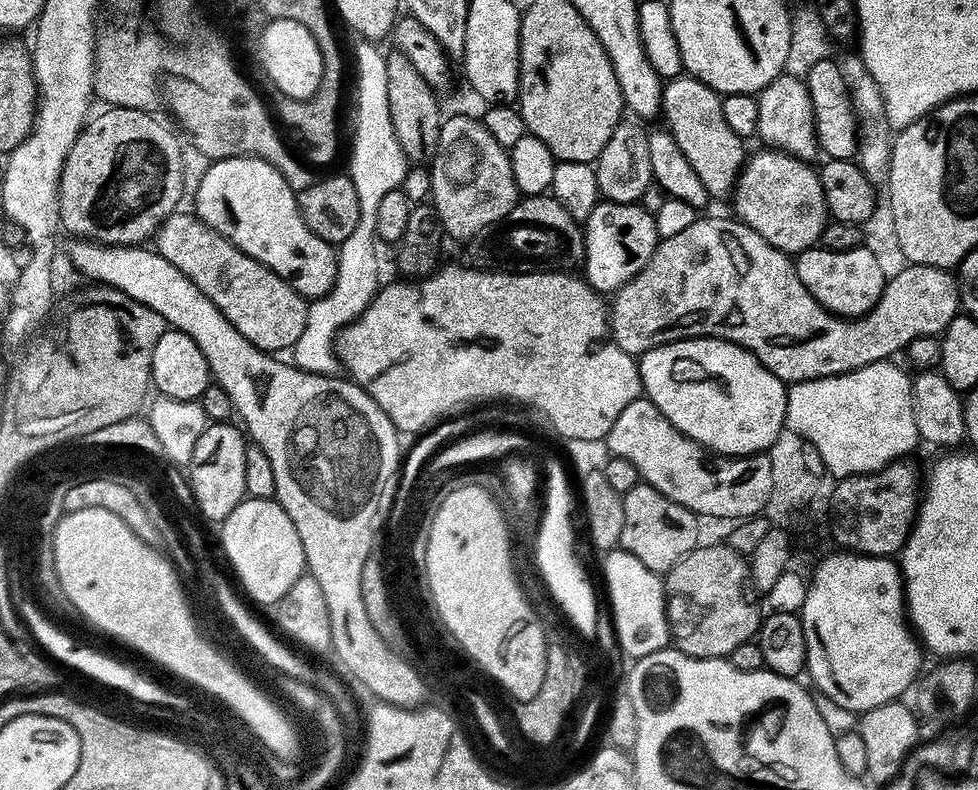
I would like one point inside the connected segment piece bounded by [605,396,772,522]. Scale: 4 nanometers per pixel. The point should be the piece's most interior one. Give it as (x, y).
(731, 488)

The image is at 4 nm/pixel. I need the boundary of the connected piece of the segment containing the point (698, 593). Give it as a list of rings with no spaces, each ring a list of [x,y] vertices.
[[[720,542],[720,544],[712,544],[709,548],[704,548],[705,546],[697,546],[694,551],[690,554],[686,554],[681,558],[676,565],[674,565],[671,570],[663,577],[664,591],[669,597],[672,596],[676,600],[685,600],[692,608],[674,608],[674,606],[668,608],[668,618],[671,627],[674,629],[674,644],[675,647],[679,648],[680,651],[685,652],[687,656],[696,656],[700,660],[719,660],[721,658],[728,658],[732,651],[736,650],[738,646],[742,646],[743,643],[751,641],[753,637],[757,635],[760,631],[760,625],[762,623],[762,612],[756,609],[756,604],[754,601],[748,597],[748,588],[750,592],[750,564],[747,559],[739,552],[728,547],[727,543]]]

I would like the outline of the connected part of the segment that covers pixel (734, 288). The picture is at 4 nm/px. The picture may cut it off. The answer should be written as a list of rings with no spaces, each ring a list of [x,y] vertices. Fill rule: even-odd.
[[[701,215],[694,226],[682,230],[682,234],[674,234],[674,238],[660,240],[656,245],[654,254],[630,282],[626,282],[620,287],[610,300],[610,331],[612,338],[622,350],[626,350],[634,358],[639,358],[651,348],[657,348],[663,344],[673,344],[676,340],[690,340],[693,338],[711,338],[714,340],[729,340],[731,344],[736,344],[739,348],[744,348],[747,352],[758,357],[762,366],[770,370],[779,380],[783,380],[785,385],[806,382],[808,379],[822,379],[827,376],[840,376],[848,372],[856,371],[864,366],[870,366],[871,363],[879,360],[892,360],[895,352],[903,353],[908,344],[920,339],[923,336],[939,337],[950,326],[950,322],[961,311],[960,295],[958,294],[958,282],[955,275],[947,268],[938,266],[926,266],[925,264],[908,264],[907,268],[893,280],[885,283],[882,294],[878,302],[864,316],[855,318],[845,318],[837,316],[834,312],[829,312],[802,286],[802,278],[798,278],[798,270],[793,257],[787,252],[776,249],[767,240],[762,238],[761,234],[755,232],[749,225],[746,225],[739,218],[727,220],[724,216],[704,216]]]

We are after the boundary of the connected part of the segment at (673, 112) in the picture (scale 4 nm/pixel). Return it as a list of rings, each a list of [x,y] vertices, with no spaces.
[[[689,76],[669,81],[664,87],[661,104],[663,119],[668,122],[666,126],[674,142],[678,142],[678,150],[686,154],[686,162],[694,166],[694,174],[702,178],[702,186],[706,186],[712,198],[728,196],[735,189],[746,163],[745,141],[727,125],[723,104],[719,93]]]

